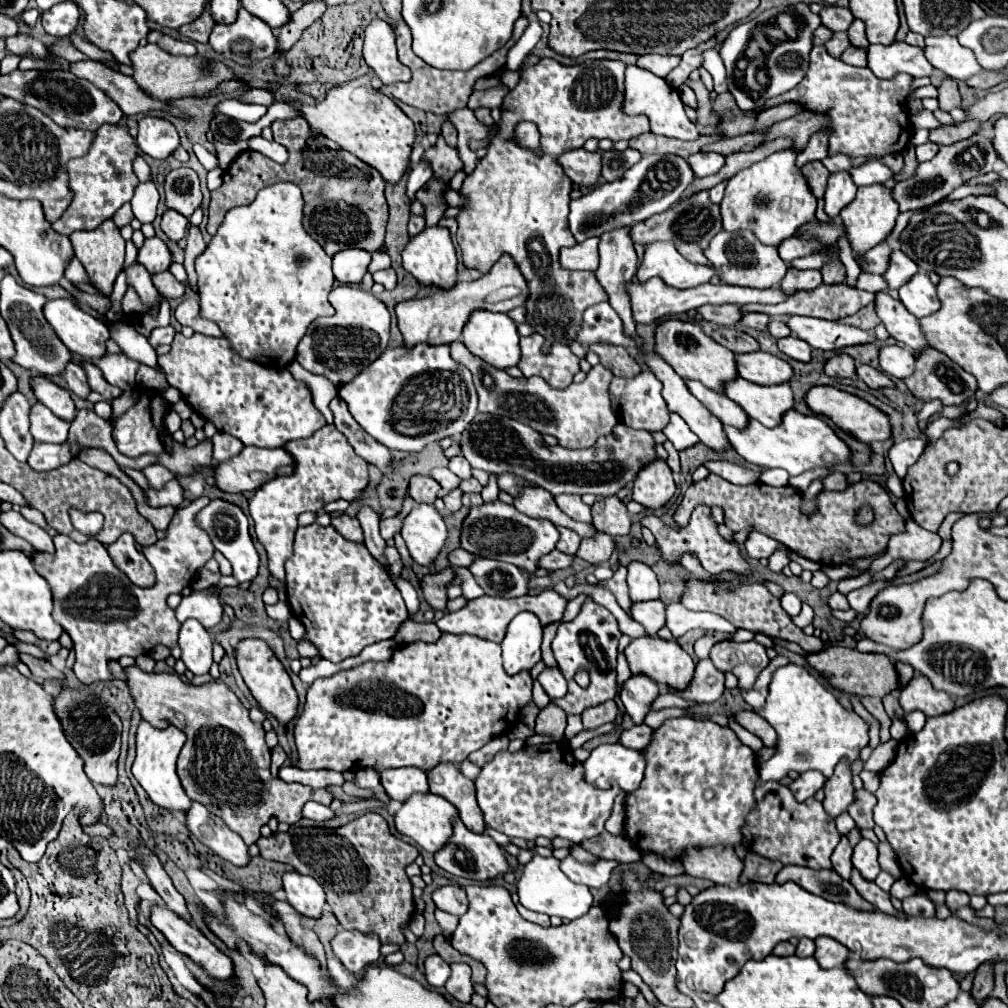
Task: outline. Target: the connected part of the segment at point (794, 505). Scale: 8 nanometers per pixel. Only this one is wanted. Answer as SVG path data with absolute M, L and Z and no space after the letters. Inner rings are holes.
M710 473L706 479L692 483L676 509L676 523L678 527L688 525L690 515L696 505L708 505L708 507L722 507L726 511L726 525L732 531L742 531L742 529L756 529L778 543L786 545L790 551L822 563L822 565L842 565L846 561L858 561L862 557L870 555L880 555L886 551L888 539L896 533L904 531L904 519L896 511L894 503L890 501L890 493L880 487L874 481L860 481L856 485L850 485L846 491L824 491L818 497L818 511L814 515L804 515L800 511L802 497L800 493L786 485L786 487L770 487L764 483L758 485L732 485L726 479ZM870 503L876 521L868 527L856 527L854 517L860 505Z

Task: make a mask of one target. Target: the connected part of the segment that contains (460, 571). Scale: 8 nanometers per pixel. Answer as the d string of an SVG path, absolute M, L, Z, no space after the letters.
M454 567L454 573L456 573L456 579L462 585L462 591L464 591L466 599L476 599L476 597L484 595L484 589L480 589L480 585L474 581L472 573L466 567Z

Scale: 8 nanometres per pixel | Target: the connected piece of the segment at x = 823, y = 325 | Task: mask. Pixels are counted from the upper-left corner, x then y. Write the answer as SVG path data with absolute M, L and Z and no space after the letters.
M798 315L784 317L784 321L790 325L796 337L810 343L814 349L822 349L822 351L834 351L842 347L866 345L876 341L874 333L852 325L844 325L840 321L826 321L814 317L798 317Z

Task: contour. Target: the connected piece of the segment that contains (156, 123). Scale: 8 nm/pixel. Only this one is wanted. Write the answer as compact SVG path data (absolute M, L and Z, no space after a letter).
M144 117L138 123L136 143L140 151L152 159L166 159L180 145L180 137L172 123L166 119Z

